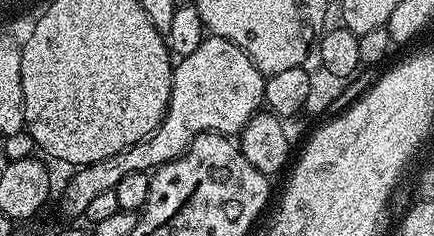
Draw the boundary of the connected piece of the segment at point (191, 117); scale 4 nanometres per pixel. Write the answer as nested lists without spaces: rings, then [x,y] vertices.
[[[206,36],[203,44],[191,52],[191,56],[180,59],[174,65],[173,79],[171,80],[171,100],[163,120],[155,128],[153,134],[148,134],[139,144],[131,144],[131,148],[123,148],[123,152],[115,152],[115,156],[107,156],[107,160],[99,160],[90,166],[82,166],[72,171],[69,183],[61,194],[61,210],[69,218],[80,219],[84,215],[87,204],[91,204],[94,196],[100,196],[102,192],[113,190],[123,180],[123,176],[131,176],[131,172],[143,172],[149,174],[158,170],[163,164],[178,158],[200,134],[223,134],[226,136],[240,135],[242,128],[253,119],[254,114],[262,109],[265,101],[266,75],[255,68],[255,64],[231,40]]]

